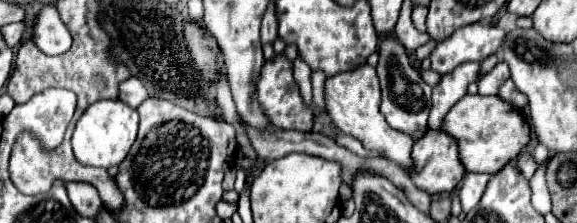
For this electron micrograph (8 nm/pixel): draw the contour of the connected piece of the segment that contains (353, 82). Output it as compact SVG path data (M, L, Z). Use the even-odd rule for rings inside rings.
M370 64L326 78L324 100L326 100L326 112L340 132L362 140L364 148L378 150L386 158L398 162L404 170L410 170L410 148L414 140L408 134L398 132L384 122L384 116L380 112L380 84L376 70Z

